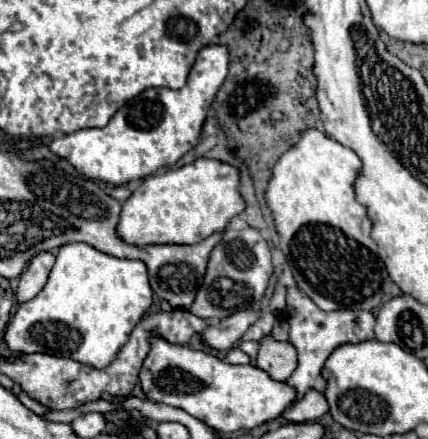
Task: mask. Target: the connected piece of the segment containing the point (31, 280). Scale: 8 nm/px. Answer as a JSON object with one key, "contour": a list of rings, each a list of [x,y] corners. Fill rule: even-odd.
{"contour":[[[50,252],[36,254],[36,258],[32,258],[28,268],[20,276],[20,284],[18,284],[18,292],[16,292],[18,302],[32,300],[44,288],[52,266],[54,266],[54,254],[50,254]]]}

